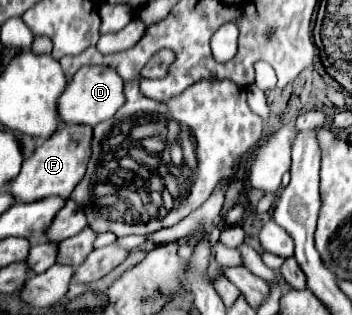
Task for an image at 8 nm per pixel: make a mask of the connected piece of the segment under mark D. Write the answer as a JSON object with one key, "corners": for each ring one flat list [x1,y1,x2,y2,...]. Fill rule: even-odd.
{"corners":[[82,67,68,83,66,91,62,93,60,101,58,101,58,111,60,111,60,119,66,125,90,125,96,127,98,123,110,119,122,105,124,105,124,81,120,79,120,75,116,75,116,71,112,71,112,67]]}

